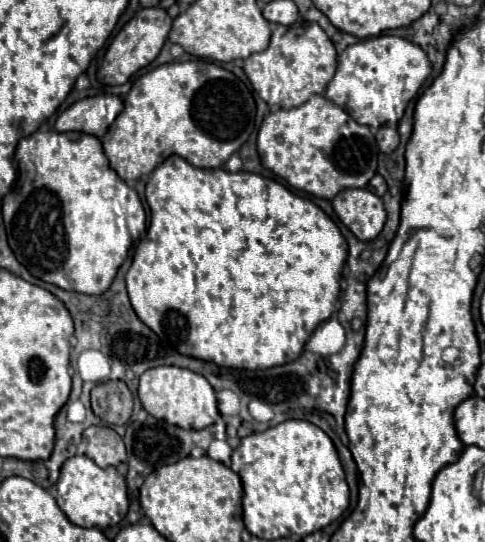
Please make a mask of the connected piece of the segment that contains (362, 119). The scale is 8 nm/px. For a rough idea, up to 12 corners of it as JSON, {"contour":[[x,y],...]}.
{"contour":[[349,45],[325,97],[359,125],[397,125],[429,73],[419,45]]}

